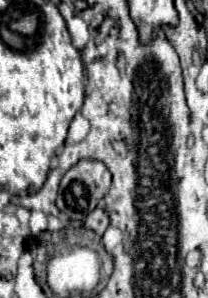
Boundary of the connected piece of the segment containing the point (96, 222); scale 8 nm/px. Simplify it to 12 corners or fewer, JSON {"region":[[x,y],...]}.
{"region":[[97,207],[87,215],[85,227],[103,235],[109,217]]}

